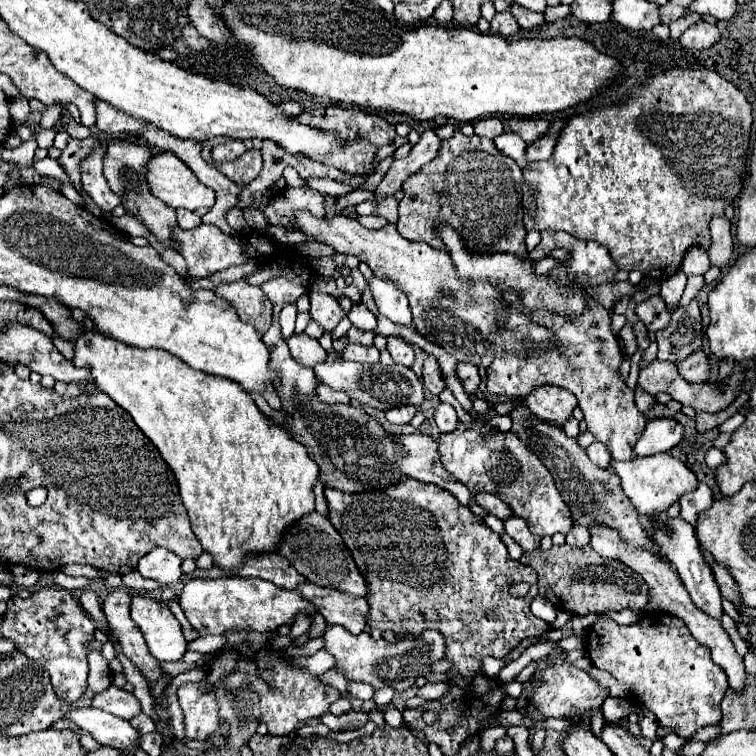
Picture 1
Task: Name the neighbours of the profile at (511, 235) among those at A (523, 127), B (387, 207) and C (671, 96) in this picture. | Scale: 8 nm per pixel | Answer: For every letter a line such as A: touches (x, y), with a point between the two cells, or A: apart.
A: apart
B: touches (397, 213)
C: touches (521, 199)

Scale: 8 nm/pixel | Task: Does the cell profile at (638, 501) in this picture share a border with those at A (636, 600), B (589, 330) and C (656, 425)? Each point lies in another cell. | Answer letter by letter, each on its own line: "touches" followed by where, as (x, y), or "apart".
A: apart
B: touches (623, 460)
C: touches (652, 454)

